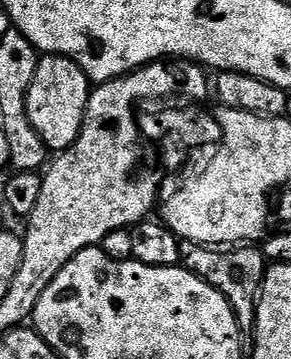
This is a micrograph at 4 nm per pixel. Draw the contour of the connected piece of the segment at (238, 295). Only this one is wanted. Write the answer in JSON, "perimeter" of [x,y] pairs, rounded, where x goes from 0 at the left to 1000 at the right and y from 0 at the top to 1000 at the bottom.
{"perimeter":[[[649,680],[629,696],[629,738],[660,763],[680,763],[711,791],[725,791],[794,847],[832,922],[873,916],[883,894],[883,836],[897,827],[897,794],[911,777],[918,727],[893,694],[842,680],[825,691],[722,691]]]}

